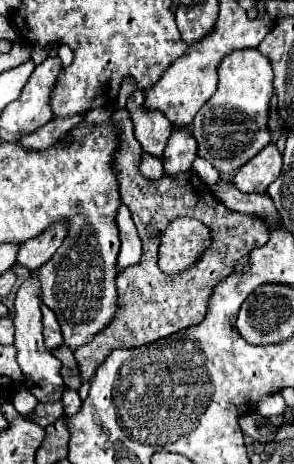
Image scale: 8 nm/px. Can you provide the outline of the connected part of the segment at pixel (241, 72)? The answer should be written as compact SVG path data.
M257 49L229 53L219 63L219 85L213 97L197 111L191 131L197 139L197 155L207 159L221 175L235 173L271 141L269 103L275 93L273 71Z

